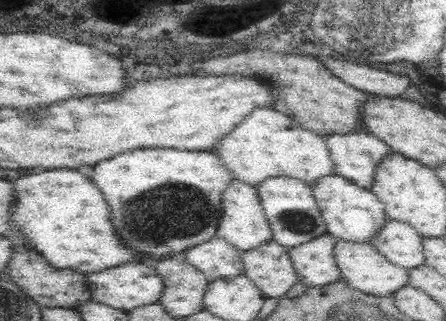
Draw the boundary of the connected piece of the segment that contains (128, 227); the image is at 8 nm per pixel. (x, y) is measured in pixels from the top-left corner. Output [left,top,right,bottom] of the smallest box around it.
[90,148,234,262]

